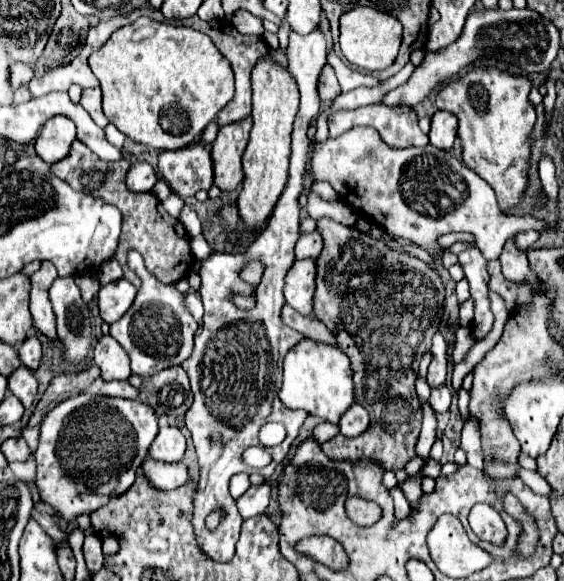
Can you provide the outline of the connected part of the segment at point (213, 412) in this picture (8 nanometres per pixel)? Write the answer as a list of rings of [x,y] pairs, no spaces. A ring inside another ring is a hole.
[[[316,27],[308,35],[298,35],[296,31],[290,31],[290,41],[286,47],[288,57],[288,69],[294,75],[298,89],[300,89],[300,109],[294,121],[292,131],[292,153],[290,153],[290,179],[288,185],[272,213],[272,219],[268,221],[264,233],[254,241],[254,245],[246,253],[238,255],[226,255],[226,253],[210,253],[206,259],[194,259],[194,265],[200,265],[200,297],[204,303],[204,321],[202,331],[194,335],[194,351],[186,363],[182,363],[182,369],[190,377],[190,387],[194,393],[194,403],[186,413],[186,427],[192,433],[192,441],[198,453],[200,461],[200,483],[198,491],[194,495],[194,531],[198,545],[202,545],[202,551],[206,551],[216,561],[230,561],[234,557],[234,547],[240,537],[242,527],[242,515],[238,513],[236,501],[228,493],[230,477],[240,471],[254,471],[242,463],[242,451],[250,445],[258,445],[258,429],[268,421],[286,421],[286,439],[270,449],[272,463],[264,469],[258,469],[262,477],[270,477],[274,469],[280,465],[280,461],[286,457],[292,441],[298,435],[298,429],[302,427],[304,419],[308,417],[302,409],[288,409],[278,401],[278,389],[282,383],[282,359],[284,355],[304,337],[298,335],[298,331],[290,329],[280,321],[280,309],[286,303],[282,297],[284,277],[288,269],[294,263],[294,245],[298,241],[300,229],[298,229],[298,195],[304,185],[306,177],[306,159],[310,159],[310,139],[306,137],[308,125],[318,117],[320,113],[320,99],[316,93],[316,83],[322,65],[326,63],[326,39],[320,27]],[[260,261],[264,263],[264,273],[258,285],[250,285],[240,277],[240,271],[246,263]],[[230,291],[256,295],[256,307],[252,311],[242,311],[234,307],[226,295]],[[234,355],[254,355],[252,365],[248,365],[248,373],[244,373],[244,385],[242,385],[242,401],[234,403]],[[246,397],[246,421],[230,421],[234,413],[244,405]],[[192,415],[204,417],[206,421],[194,421]],[[216,507],[222,507],[226,517],[218,525],[218,529],[208,531],[204,525],[204,519],[210,511]]]

